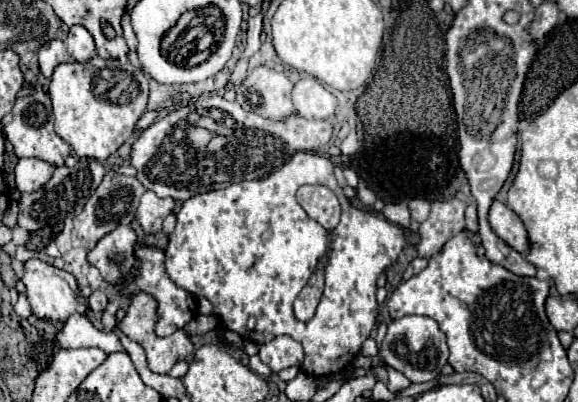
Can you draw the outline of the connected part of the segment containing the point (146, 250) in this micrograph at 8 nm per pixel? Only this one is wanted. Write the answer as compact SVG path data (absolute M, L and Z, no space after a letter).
M135 245L135 257L139 259L139 275L131 275L129 279L125 279L121 293L125 297L129 297L129 299L133 295L137 295L137 293L149 293L149 295L155 297L155 301L157 301L157 325L155 325L155 333L159 337L167 337L173 331L183 329L185 323L189 323L193 319L193 315L197 313L197 303L195 303L195 297L189 291L177 287L169 279L169 275L165 273L165 267L163 267L165 251L159 249L159 247Z

